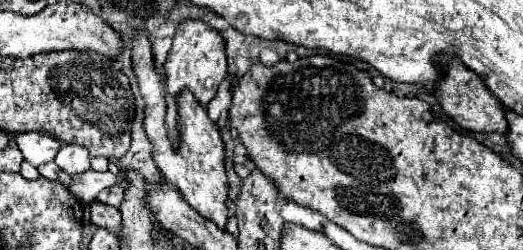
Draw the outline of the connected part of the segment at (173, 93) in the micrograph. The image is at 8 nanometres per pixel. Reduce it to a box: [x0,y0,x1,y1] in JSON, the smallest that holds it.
[166,21,226,147]

